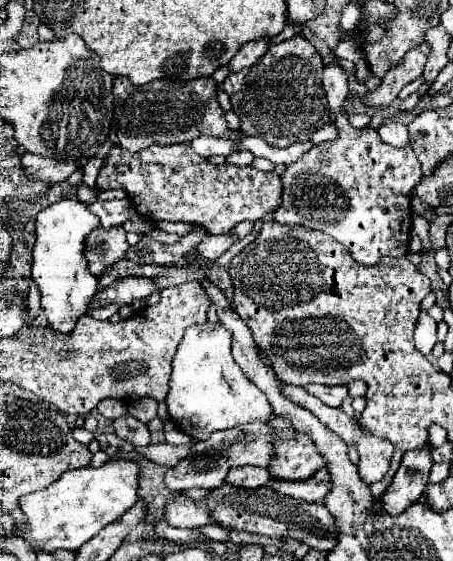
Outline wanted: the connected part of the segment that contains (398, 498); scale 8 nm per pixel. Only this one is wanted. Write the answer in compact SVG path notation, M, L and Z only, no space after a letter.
M431 447L411 449L409 453L405 453L393 483L389 485L385 495L375 501L373 511L379 511L381 507L389 515L399 515L409 505L413 505L421 497L421 493L427 489L429 471L433 463L435 461L431 457Z

